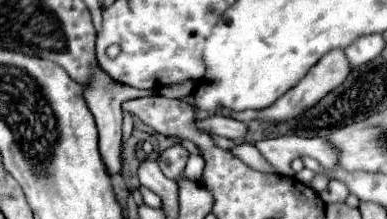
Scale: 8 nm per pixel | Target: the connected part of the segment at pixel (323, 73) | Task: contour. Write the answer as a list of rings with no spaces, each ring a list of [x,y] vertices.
[[[342,48],[330,50],[326,56],[322,56],[322,58],[308,70],[308,74],[306,74],[294,88],[290,88],[284,96],[280,96],[270,108],[260,110],[260,112],[254,112],[254,110],[232,112],[232,110],[228,110],[228,108],[222,108],[220,114],[232,116],[232,118],[236,118],[236,120],[240,120],[240,122],[250,122],[250,120],[254,120],[254,118],[262,118],[262,120],[288,120],[288,118],[298,116],[302,110],[310,108],[310,104],[316,104],[322,96],[326,96],[326,92],[332,92],[334,88],[338,88],[338,84],[342,84],[342,80],[348,76],[348,72],[350,72],[350,62],[348,62],[348,58],[346,58],[346,52],[344,52]]]

